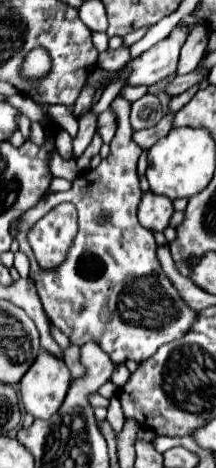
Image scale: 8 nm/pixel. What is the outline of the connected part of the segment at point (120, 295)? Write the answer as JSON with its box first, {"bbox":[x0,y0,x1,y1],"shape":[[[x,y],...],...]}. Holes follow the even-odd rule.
{"bbox":[17,97,197,363],"shape":[[[117,97],[111,107],[117,113],[119,127],[111,141],[109,157],[103,159],[95,171],[81,173],[71,191],[45,193],[35,207],[27,209],[19,217],[17,243],[19,251],[31,261],[29,277],[39,291],[47,317],[71,339],[71,343],[83,345],[85,341],[97,341],[113,363],[125,363],[127,359],[141,363],[163,343],[183,337],[189,331],[193,317],[197,317],[197,311],[183,303],[161,269],[153,233],[141,229],[137,221],[137,205],[141,203],[137,159],[143,149],[131,139],[131,103]],[[61,201],[75,203],[79,211],[79,231],[65,261],[53,271],[43,271],[25,241],[25,229]]]}

